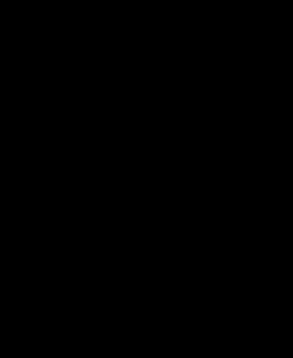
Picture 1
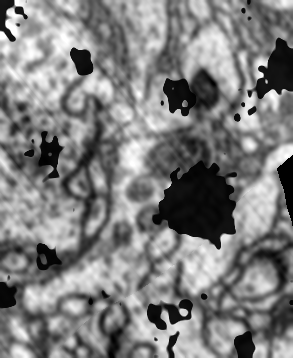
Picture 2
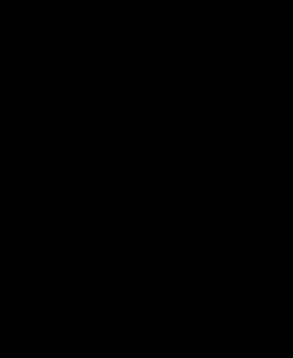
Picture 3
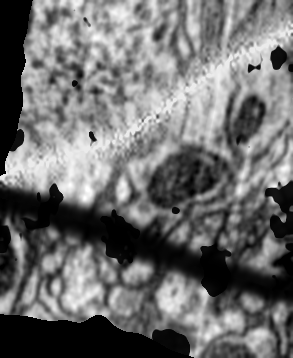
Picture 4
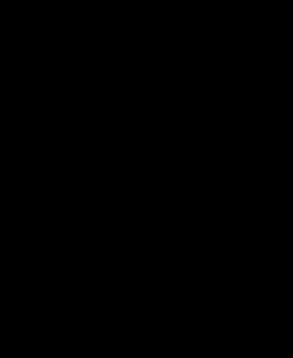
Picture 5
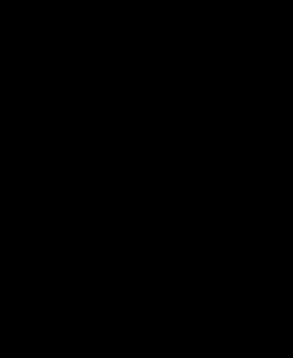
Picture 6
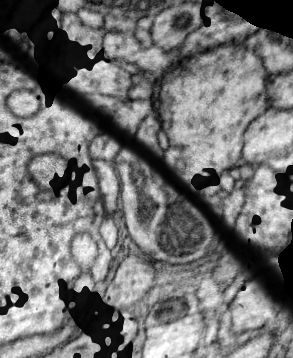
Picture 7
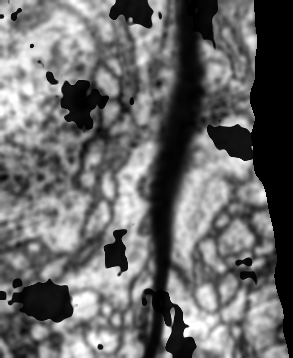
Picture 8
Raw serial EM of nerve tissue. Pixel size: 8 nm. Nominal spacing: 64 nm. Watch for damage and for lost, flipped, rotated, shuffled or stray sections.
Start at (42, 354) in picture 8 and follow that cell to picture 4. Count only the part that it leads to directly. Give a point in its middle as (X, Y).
(51, 263)

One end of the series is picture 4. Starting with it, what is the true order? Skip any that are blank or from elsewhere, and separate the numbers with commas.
4, 8, 2, 7

